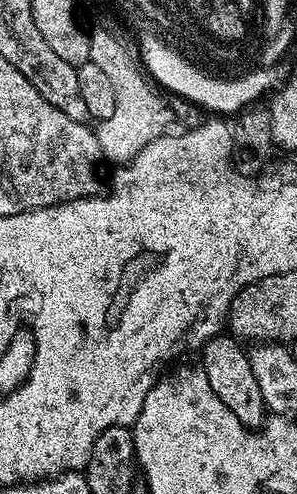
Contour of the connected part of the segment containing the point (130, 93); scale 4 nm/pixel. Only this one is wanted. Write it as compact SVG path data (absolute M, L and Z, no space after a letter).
M108 35L96 36L96 43L90 41L89 57L94 65L102 65L102 69L110 73L110 81L114 81L114 114L108 119L99 120L95 128L100 154L107 162L109 159L112 163L131 164L136 154L146 149L146 145L150 145L154 137L165 134L168 107L164 104L164 95L142 70L141 64L123 53L121 46Z

